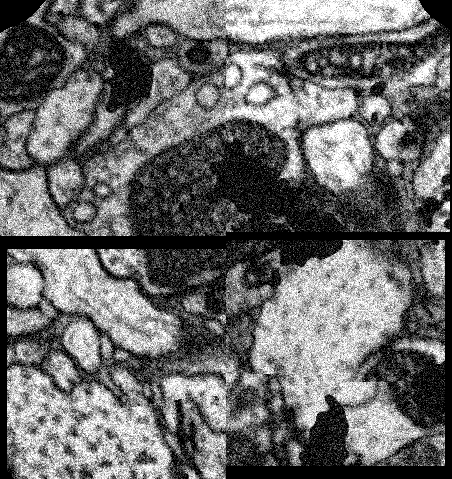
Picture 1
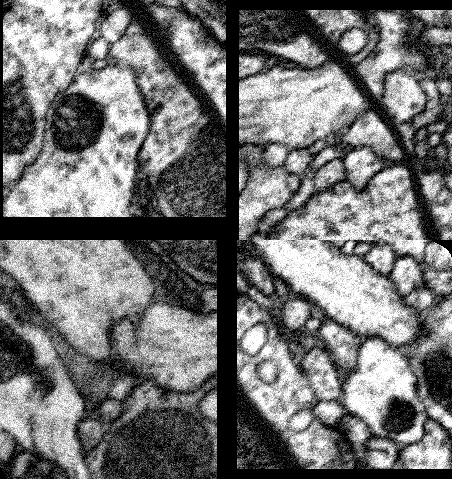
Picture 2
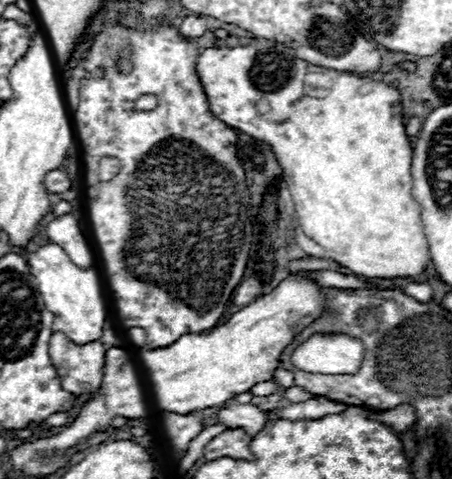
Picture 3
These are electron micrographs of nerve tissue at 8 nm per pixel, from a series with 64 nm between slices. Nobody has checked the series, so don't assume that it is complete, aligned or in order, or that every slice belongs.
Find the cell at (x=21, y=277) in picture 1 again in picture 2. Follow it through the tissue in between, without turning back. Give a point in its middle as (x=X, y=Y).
(x=405, y=99)

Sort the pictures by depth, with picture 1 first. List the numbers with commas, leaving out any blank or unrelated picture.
1, 3, 2

